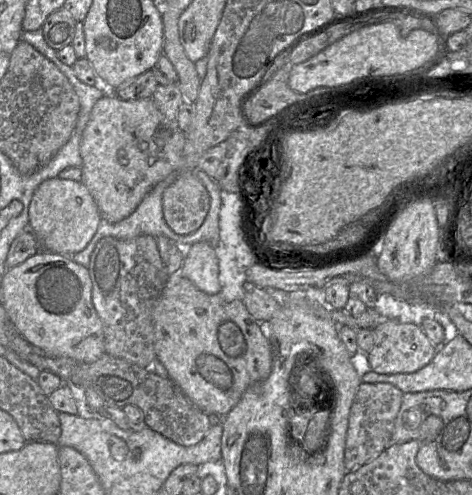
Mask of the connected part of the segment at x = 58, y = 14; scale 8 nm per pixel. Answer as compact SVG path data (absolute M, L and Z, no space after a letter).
M64 8L51 13L42 25L46 43L58 51L71 44L75 33L76 20Z

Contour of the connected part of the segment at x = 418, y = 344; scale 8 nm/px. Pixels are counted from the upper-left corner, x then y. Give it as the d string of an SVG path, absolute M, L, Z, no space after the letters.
M389 319L373 330L374 345L367 356L371 370L377 373L412 373L426 366L436 354L435 345L419 325Z

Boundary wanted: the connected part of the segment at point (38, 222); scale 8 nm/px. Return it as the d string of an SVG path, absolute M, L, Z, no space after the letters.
M54 177L43 181L35 190L29 206L29 220L29 227L39 240L40 250L72 256L89 244L102 217L81 180Z

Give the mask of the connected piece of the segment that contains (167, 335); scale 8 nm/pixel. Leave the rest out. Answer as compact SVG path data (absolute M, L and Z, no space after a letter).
M180 269L169 275L154 306L153 326L155 353L167 369L169 379L208 416L226 416L250 386L267 379L272 371L271 343L243 301L226 301L220 293L210 295L199 290L189 279L180 275Z

